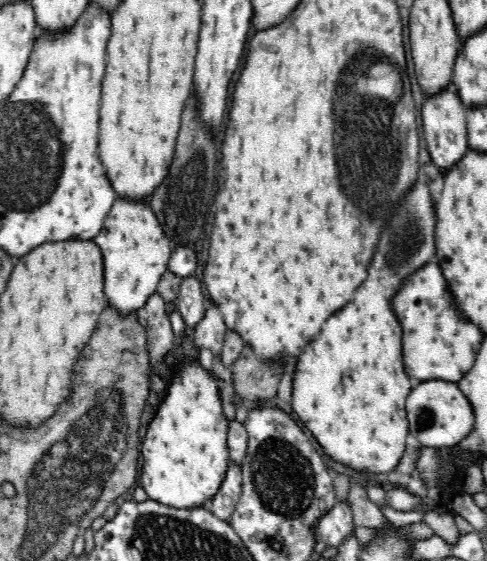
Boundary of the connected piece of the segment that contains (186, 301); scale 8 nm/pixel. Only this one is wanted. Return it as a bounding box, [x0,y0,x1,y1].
[175,278,211,328]

